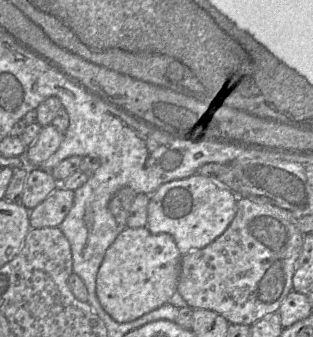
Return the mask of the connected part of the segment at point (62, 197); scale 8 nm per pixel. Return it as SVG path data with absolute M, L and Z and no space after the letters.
M59 185L50 195L29 212L33 229L59 227L74 203L74 191Z

